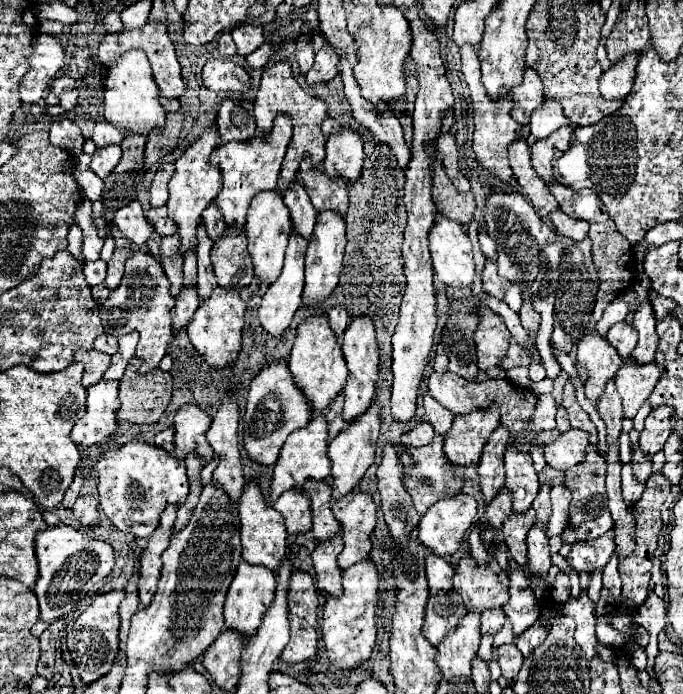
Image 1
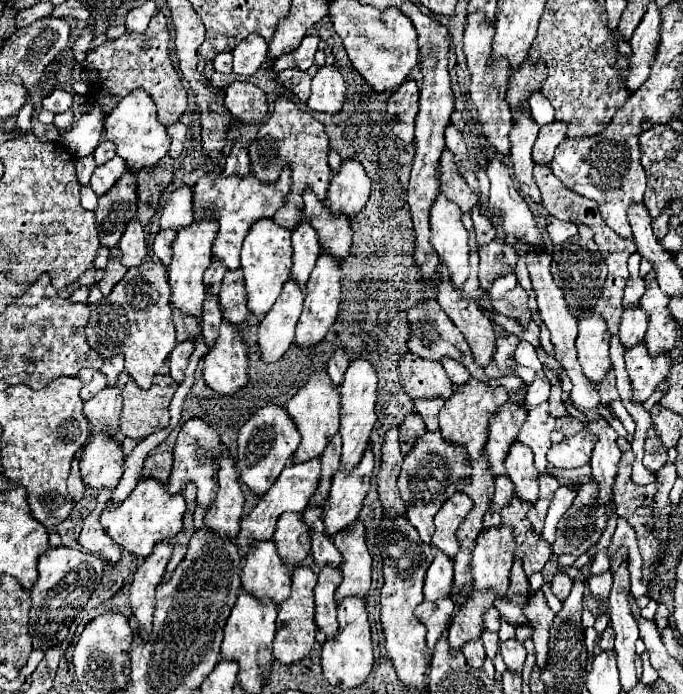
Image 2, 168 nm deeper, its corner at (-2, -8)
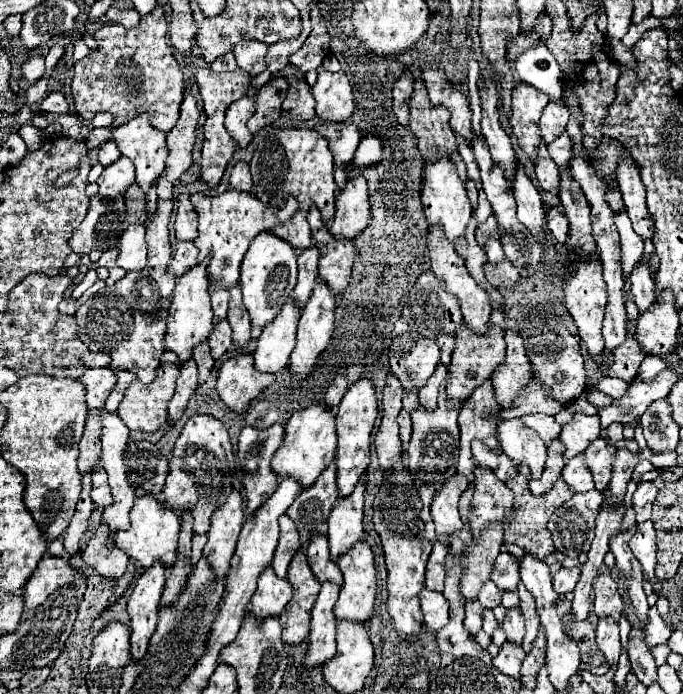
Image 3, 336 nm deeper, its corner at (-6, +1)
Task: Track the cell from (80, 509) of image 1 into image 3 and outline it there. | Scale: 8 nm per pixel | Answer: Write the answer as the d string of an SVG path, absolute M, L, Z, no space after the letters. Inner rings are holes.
M100 526L90 538L86 550L82 552L82 560L106 580L118 580L128 566L128 558L122 550L110 550L110 546L106 546L106 526Z

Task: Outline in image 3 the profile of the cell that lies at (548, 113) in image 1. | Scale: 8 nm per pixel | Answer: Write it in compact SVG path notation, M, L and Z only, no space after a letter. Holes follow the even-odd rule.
M538 40L532 48L524 50L514 60L514 68L522 82L546 92L550 100L562 98L562 70L544 42Z

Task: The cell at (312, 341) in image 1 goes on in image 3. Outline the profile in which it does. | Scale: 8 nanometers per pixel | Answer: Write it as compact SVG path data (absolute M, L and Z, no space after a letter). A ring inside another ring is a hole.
M312 404L306 410L294 412L290 422L286 424L286 436L282 446L272 456L272 470L278 478L294 478L300 488L308 488L316 482L316 478L330 466L336 450L336 434L334 434L334 412L324 404Z

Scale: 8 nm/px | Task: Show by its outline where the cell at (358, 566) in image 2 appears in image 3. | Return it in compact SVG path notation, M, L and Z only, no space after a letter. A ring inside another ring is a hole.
M358 542L350 554L338 560L338 568L344 576L344 586L334 606L336 618L368 622L376 600L376 568L370 546Z

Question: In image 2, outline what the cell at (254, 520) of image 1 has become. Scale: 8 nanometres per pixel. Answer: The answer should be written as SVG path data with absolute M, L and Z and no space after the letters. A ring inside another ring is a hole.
M274 539L250 543L242 567L244 591L282 603L290 595L290 569L280 559Z

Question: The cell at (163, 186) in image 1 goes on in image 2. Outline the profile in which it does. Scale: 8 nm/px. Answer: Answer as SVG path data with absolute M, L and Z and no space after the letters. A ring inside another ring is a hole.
M182 185L170 193L170 197L162 209L160 227L176 231L184 225L190 225L192 215L194 215L194 211L192 211L192 189Z

